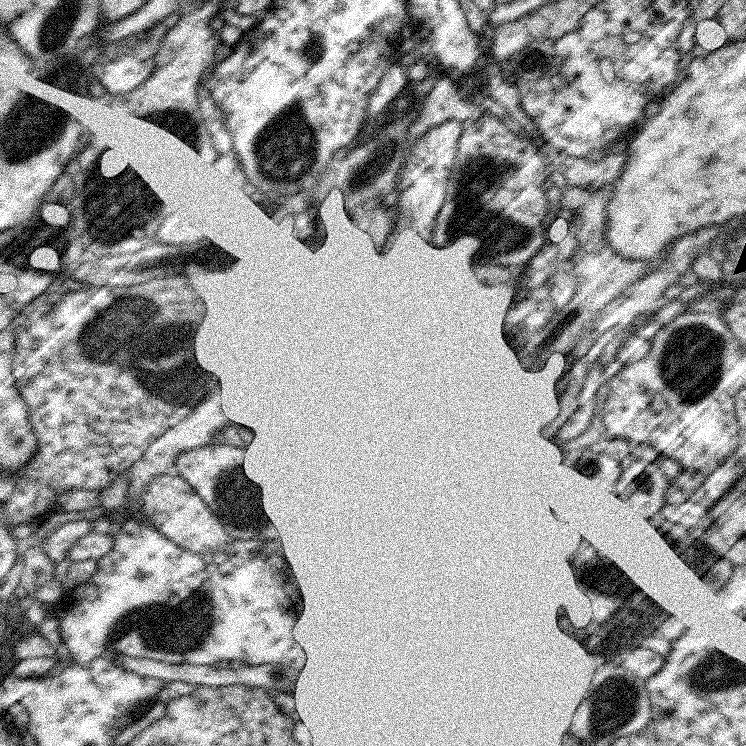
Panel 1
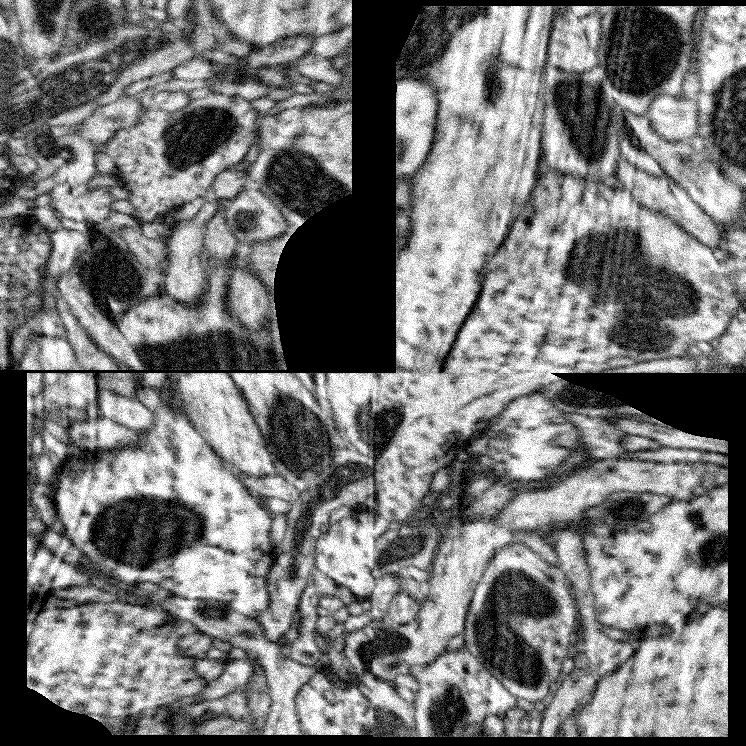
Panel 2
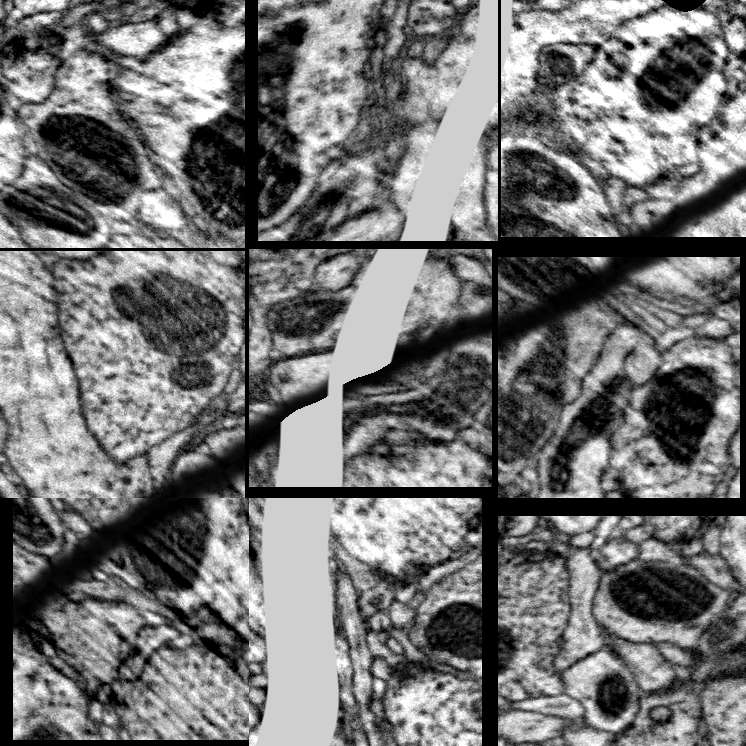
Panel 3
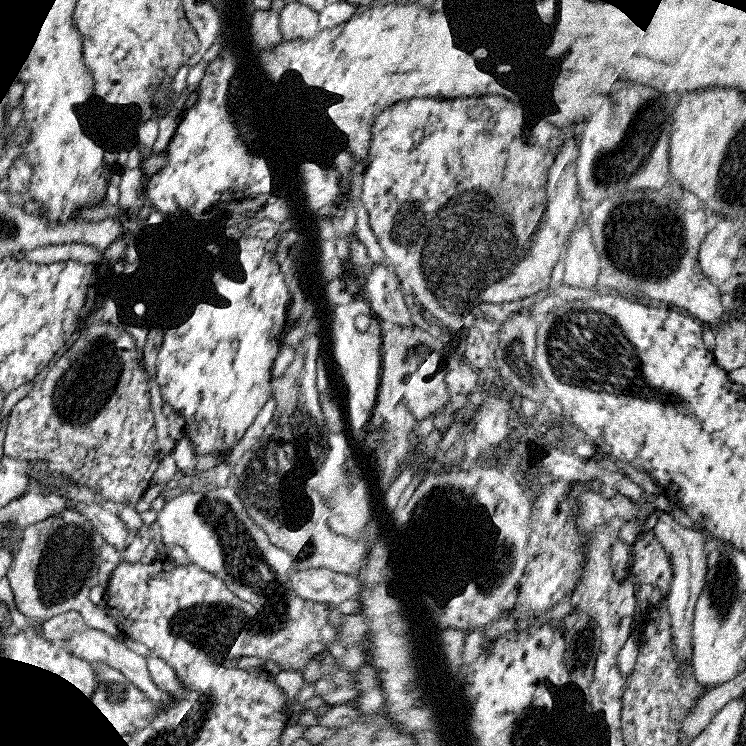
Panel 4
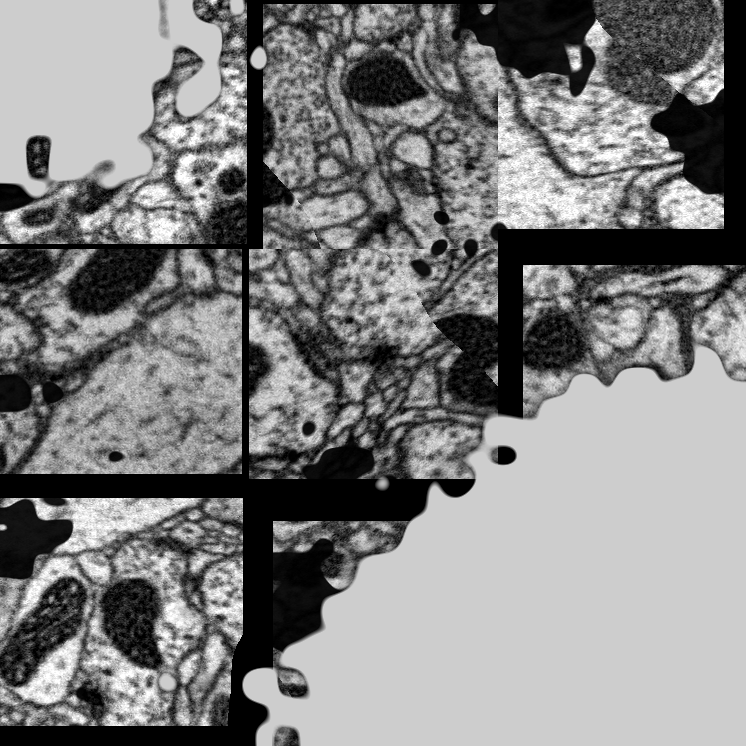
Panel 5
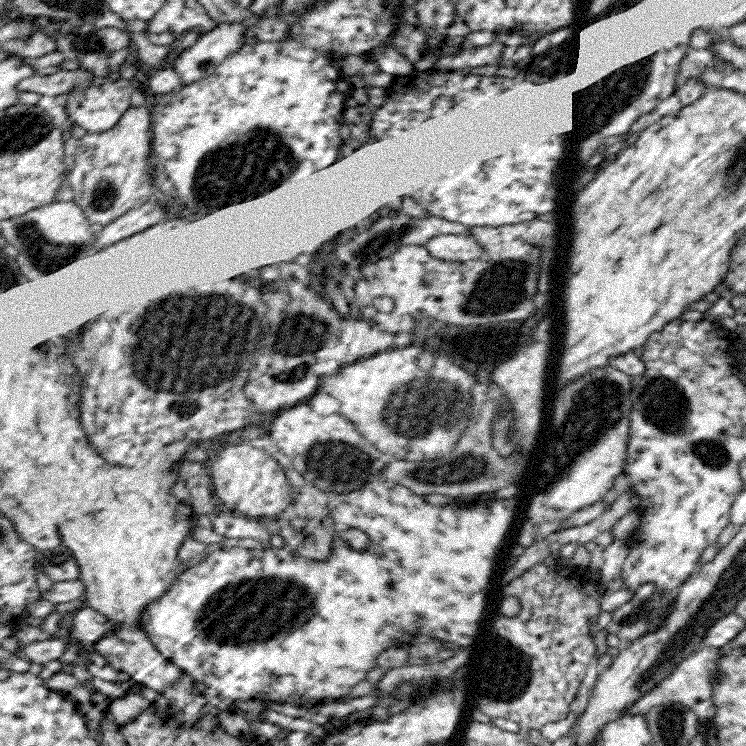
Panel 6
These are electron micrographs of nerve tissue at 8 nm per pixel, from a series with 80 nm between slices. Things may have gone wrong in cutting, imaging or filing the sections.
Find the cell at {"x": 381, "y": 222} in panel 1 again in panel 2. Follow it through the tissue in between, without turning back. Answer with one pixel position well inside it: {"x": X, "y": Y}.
{"x": 405, "y": 607}

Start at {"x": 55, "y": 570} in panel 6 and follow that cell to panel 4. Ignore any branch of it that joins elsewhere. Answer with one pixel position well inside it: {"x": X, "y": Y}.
{"x": 298, "y": 24}

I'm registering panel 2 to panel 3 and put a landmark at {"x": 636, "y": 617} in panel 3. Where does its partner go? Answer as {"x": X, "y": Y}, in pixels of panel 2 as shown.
{"x": 102, "y": 320}

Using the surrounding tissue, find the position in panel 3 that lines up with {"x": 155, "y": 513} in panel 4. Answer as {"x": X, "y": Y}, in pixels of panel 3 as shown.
{"x": 581, "y": 533}

